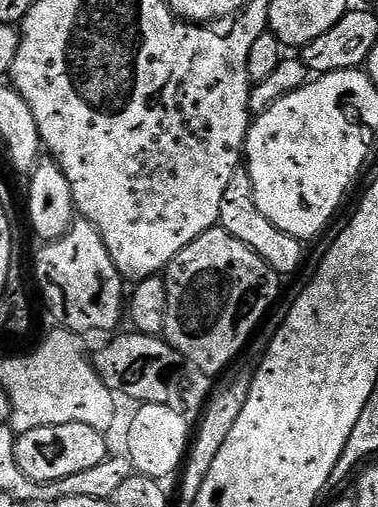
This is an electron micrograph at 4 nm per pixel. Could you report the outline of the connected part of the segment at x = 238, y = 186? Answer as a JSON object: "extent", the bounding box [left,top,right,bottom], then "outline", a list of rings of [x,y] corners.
{"extent":[219,169,307,276],"outline":[[[238,169],[235,177],[231,177],[231,185],[227,185],[223,193],[223,205],[219,205],[219,226],[231,233],[231,237],[243,241],[243,245],[247,245],[256,255],[263,257],[263,261],[267,261],[267,265],[278,276],[296,276],[300,272],[307,254],[306,248],[301,248],[304,247],[302,240],[283,233],[283,229],[275,229],[275,225],[271,225],[271,221],[259,213],[248,170]]]}

